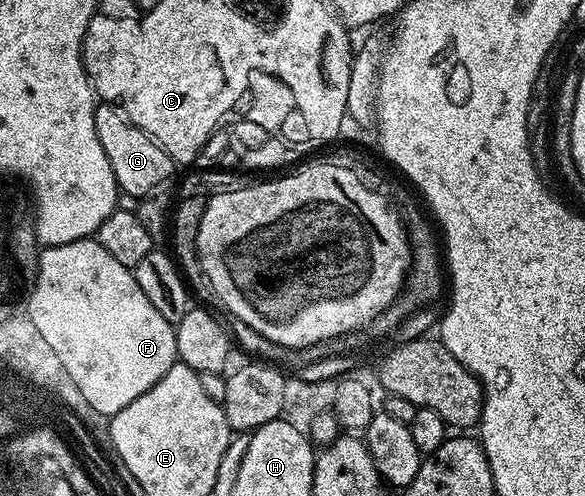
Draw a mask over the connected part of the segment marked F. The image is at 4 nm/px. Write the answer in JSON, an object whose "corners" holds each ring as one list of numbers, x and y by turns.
{"corners":[[98,240,70,241,64,245,53,245,44,248,38,254,38,270,34,274,33,280,35,280,35,286,31,289,31,298,25,301,26,316,31,316,30,328,44,336,46,342,49,343,49,347,53,347,54,354,60,359,61,365,69,373,69,379,77,385,81,395,85,395,86,402,94,410,103,412,107,418,112,418,117,411,129,407,129,403,133,403,133,399,145,395,145,391,149,391,154,387,176,365,175,326,169,324,165,319,165,315,161,315,161,311,157,311,157,307,153,307,153,303,149,303,145,291,141,291,141,287,137,283,134,272,128,266,117,263,117,259,113,259,113,255,109,255,109,251,105,251,105,247,101,247]]}

